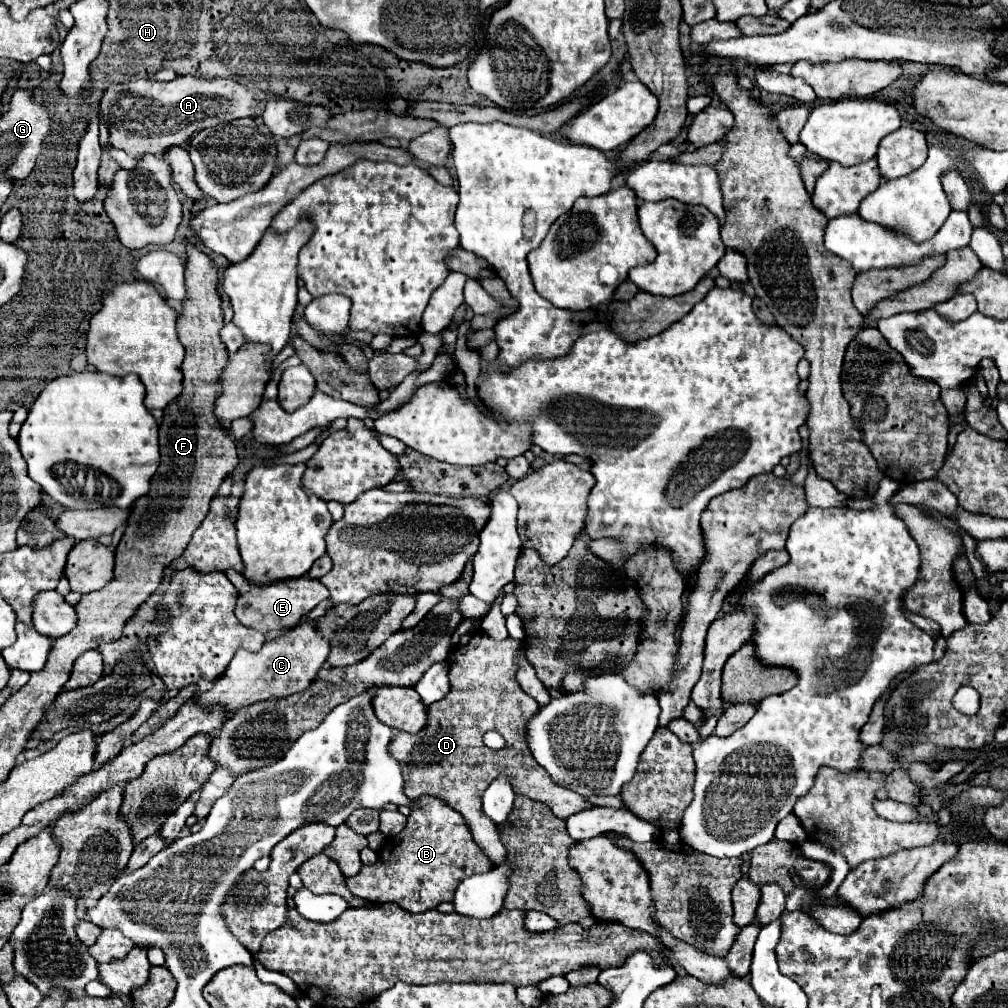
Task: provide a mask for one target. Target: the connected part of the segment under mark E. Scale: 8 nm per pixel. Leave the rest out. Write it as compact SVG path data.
M296 578L296 580L282 580L282 582L274 582L270 586L252 586L250 592L238 596L236 602L236 618L254 630L260 630L264 634L268 632L280 632L280 630L290 630L294 626L300 624L300 620L322 600L326 600L328 588L324 584L320 584L320 580L314 578Z

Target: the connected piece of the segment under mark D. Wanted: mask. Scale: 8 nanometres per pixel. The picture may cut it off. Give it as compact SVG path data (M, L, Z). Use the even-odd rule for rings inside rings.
M480 630L472 636L468 646L452 650L448 656L452 692L444 700L430 704L428 726L424 730L418 734L396 732L388 744L390 756L402 766L404 794L410 800L434 796L460 812L470 826L476 844L494 864L506 860L506 848L500 842L496 824L482 812L482 794L500 774L510 778L516 794L544 802L560 820L568 820L574 812L590 808L582 796L554 784L548 772L532 760L524 744L526 718L536 712L538 704L516 684L514 678L520 644L522 642L512 638L498 642ZM488 730L498 732L506 740L502 750L490 750L484 746L482 736Z

